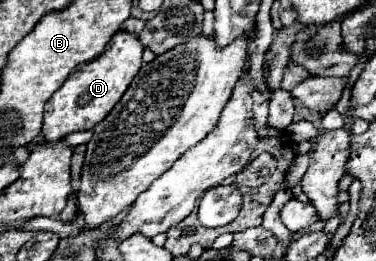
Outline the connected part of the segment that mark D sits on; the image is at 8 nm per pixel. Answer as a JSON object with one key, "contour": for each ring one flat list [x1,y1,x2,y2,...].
{"contour":[[122,30,112,36,112,40,106,46,106,52,102,52,102,56,78,66,76,72,70,74,70,80,66,80,62,84,62,88,46,104,44,126,42,126,44,140,54,144,72,132,90,130,98,122,102,122,110,114,110,110,118,104,118,100,122,98,126,88,138,74,138,70,142,66,142,52,144,52,144,48,142,48,140,40,134,34,128,34]]}

